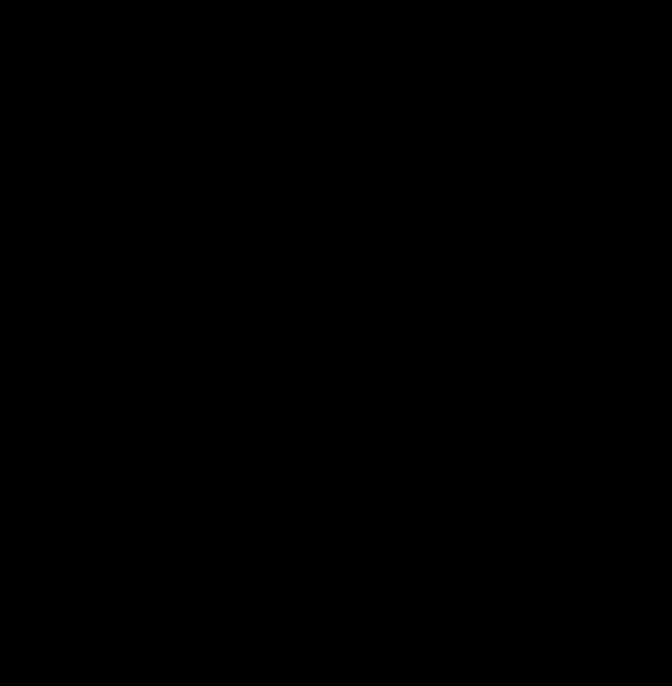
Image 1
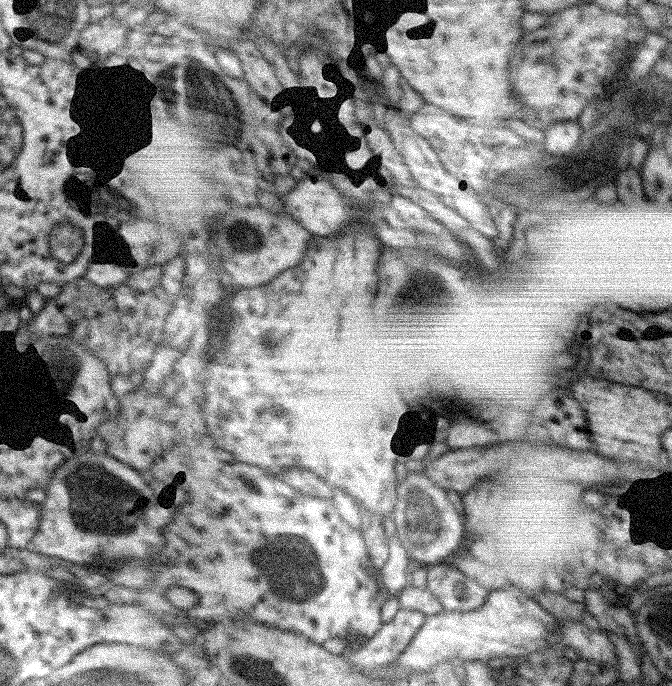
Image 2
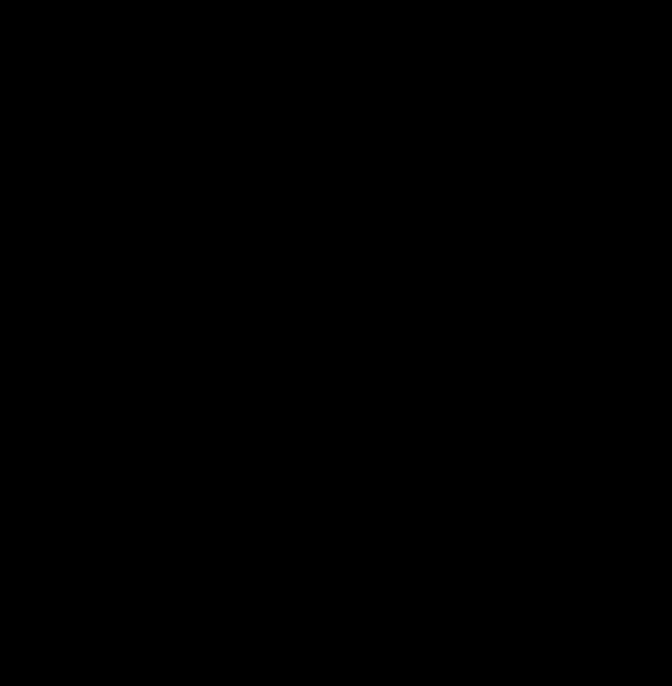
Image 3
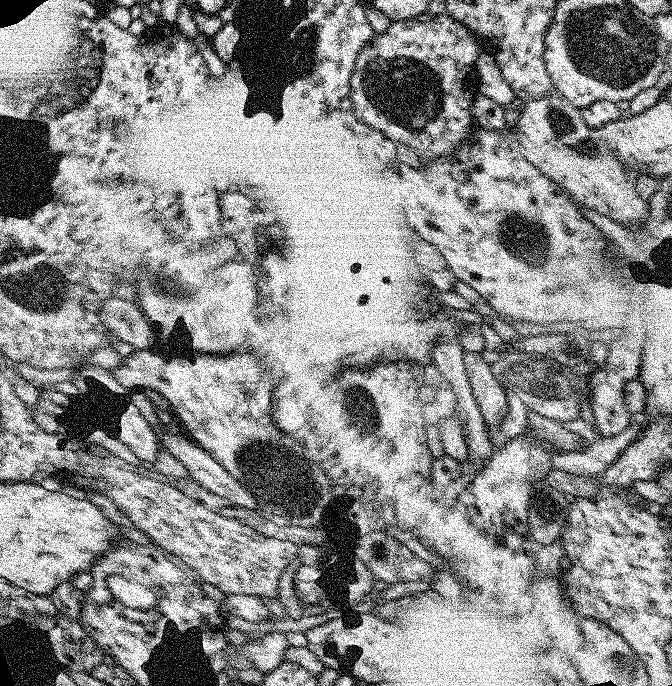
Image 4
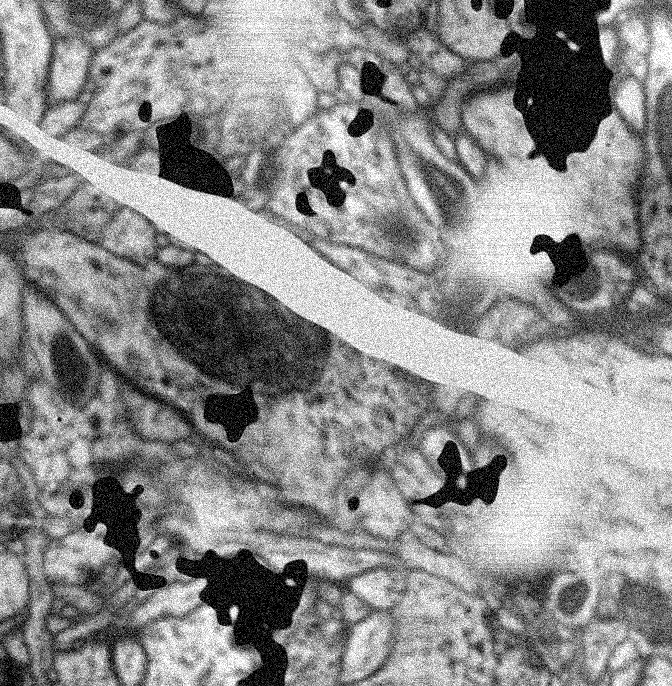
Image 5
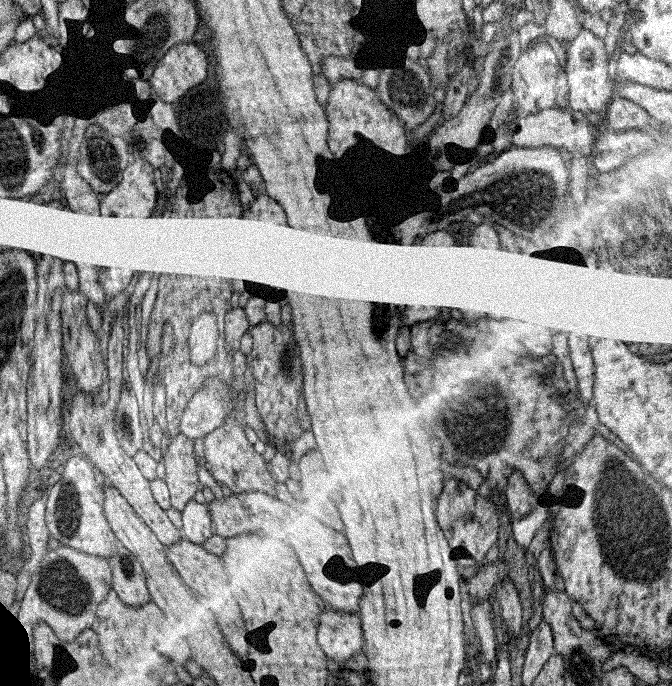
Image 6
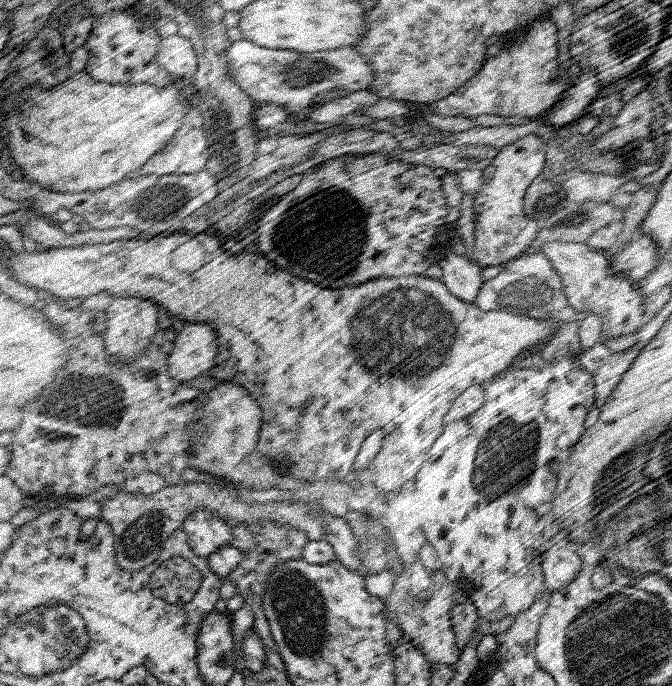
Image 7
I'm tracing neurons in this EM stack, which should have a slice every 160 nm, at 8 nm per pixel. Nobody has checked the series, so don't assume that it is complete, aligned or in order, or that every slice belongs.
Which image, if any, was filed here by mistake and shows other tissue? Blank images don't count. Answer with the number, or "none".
6

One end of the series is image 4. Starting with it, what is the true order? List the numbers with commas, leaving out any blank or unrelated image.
4, 2, 7, 5

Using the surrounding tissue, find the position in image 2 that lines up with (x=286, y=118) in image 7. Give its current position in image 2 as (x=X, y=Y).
(x=527, y=251)

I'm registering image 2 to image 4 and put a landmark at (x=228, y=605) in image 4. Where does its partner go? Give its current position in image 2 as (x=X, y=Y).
(x=561, y=137)

